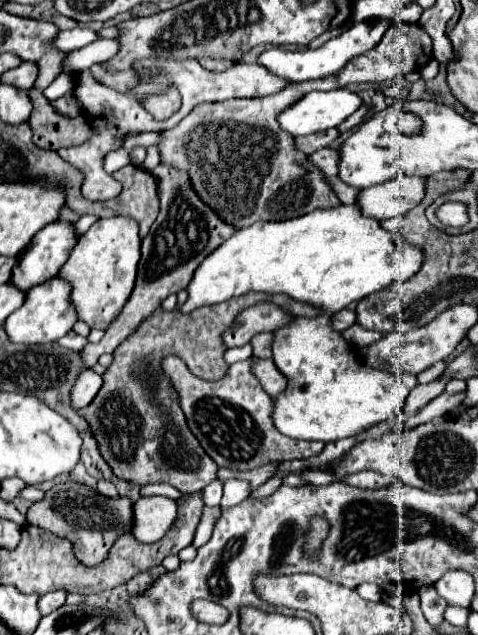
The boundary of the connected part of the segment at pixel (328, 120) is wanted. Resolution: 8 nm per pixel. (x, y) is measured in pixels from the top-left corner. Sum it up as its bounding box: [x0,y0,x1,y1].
[278,89,362,137]

